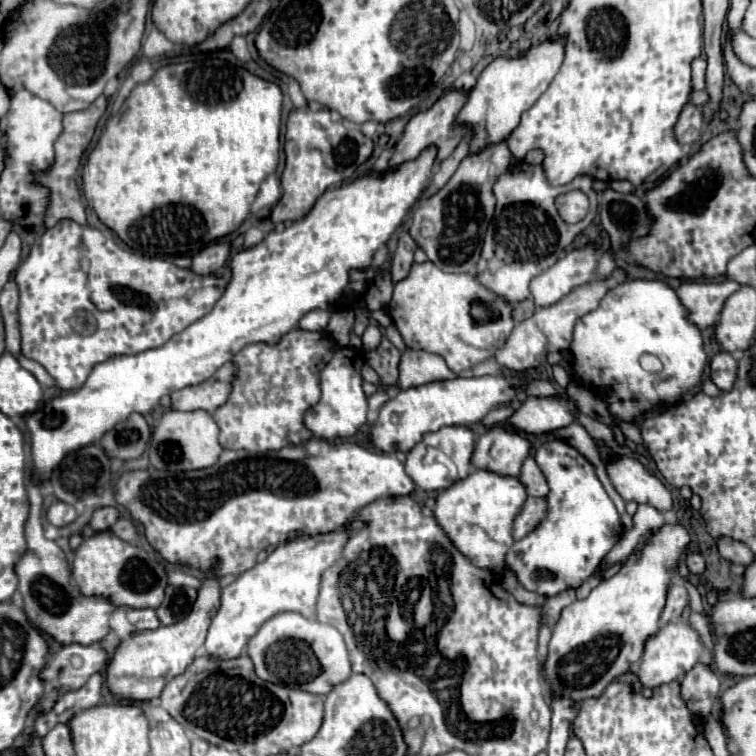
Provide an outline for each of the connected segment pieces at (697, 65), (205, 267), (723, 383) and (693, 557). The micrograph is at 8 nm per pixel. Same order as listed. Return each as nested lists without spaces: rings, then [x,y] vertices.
[[[702,57],[692,61],[692,89],[704,89],[704,73],[706,73],[706,61]]]
[[[212,243],[192,259],[190,269],[198,275],[210,275],[226,265],[230,257],[230,249],[232,249],[230,243]]]
[[[726,351],[716,353],[714,359],[710,361],[710,369],[712,369],[712,381],[716,383],[716,387],[722,391],[730,391],[736,381],[736,369],[738,369],[732,355]]]
[[[690,553],[688,559],[686,559],[686,565],[688,565],[688,569],[690,569],[694,575],[702,575],[702,573],[704,573],[704,567],[706,567],[704,557],[702,557],[700,553]]]

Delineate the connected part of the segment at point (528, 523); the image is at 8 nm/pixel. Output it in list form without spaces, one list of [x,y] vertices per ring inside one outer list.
[[[528,497],[520,515],[516,517],[516,523],[514,523],[514,539],[522,539],[528,533],[532,533],[542,523],[546,513],[548,513],[546,499]]]

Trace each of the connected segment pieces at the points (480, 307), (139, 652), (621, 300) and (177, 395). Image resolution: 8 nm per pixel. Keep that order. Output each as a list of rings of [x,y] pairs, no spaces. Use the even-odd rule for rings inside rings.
[[[426,261],[414,263],[410,275],[396,283],[388,315],[406,347],[440,355],[458,375],[494,357],[494,353],[504,347],[514,327],[512,309],[512,303],[488,291],[478,277],[468,273],[444,273],[432,261]]]
[[[206,577],[198,589],[198,599],[186,619],[180,623],[158,627],[154,631],[136,631],[128,641],[122,641],[106,669],[106,685],[118,699],[154,699],[162,693],[164,685],[176,675],[184,673],[196,659],[198,649],[204,645],[212,617],[220,607],[220,579]]]
[[[632,279],[610,289],[594,311],[582,315],[576,321],[570,343],[570,355],[574,361],[576,377],[604,391],[604,403],[608,405],[608,411],[614,417],[614,439],[620,445],[624,445],[626,441],[624,433],[620,431],[622,421],[634,423],[646,411],[654,411],[668,403],[678,403],[688,391],[692,391],[702,381],[702,373],[706,367],[702,331],[688,319],[688,311],[680,303],[676,291],[666,281],[658,279]],[[644,353],[652,353],[662,361],[664,367],[660,373],[648,373],[640,367],[640,357]]]
[[[228,361],[224,367],[220,367],[216,381],[204,381],[200,385],[192,385],[192,387],[174,391],[170,395],[172,409],[178,409],[178,411],[204,409],[208,413],[214,413],[220,405],[224,405],[228,401],[236,373],[238,373],[236,363]]]

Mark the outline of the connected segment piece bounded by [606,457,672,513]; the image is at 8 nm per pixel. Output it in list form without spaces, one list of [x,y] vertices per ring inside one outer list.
[[[620,457],[606,465],[608,475],[624,501],[636,501],[656,507],[660,513],[672,509],[670,489],[650,473],[638,459]]]

